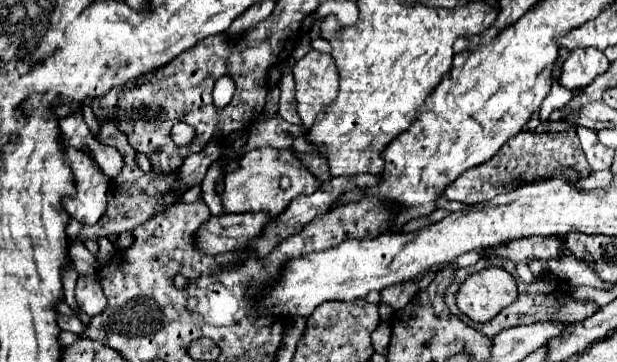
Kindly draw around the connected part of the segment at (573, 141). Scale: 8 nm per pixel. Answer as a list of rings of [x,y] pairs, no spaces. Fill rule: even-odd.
[[[568,128],[558,134],[524,132],[522,130],[520,134],[512,136],[500,148],[500,154],[496,154],[496,158],[490,158],[488,162],[484,162],[484,166],[474,166],[472,170],[466,170],[464,174],[460,174],[460,178],[456,178],[456,182],[452,182],[452,186],[448,186],[448,190],[444,190],[444,194],[448,200],[458,200],[464,204],[478,204],[478,202],[494,198],[500,192],[514,190],[514,188],[532,184],[540,178],[546,178],[550,172],[554,172],[556,168],[562,168],[562,166],[570,166],[570,168],[582,172],[584,177],[588,177],[592,173],[586,158],[584,158],[584,150],[580,150],[580,142],[576,138],[576,128]]]

